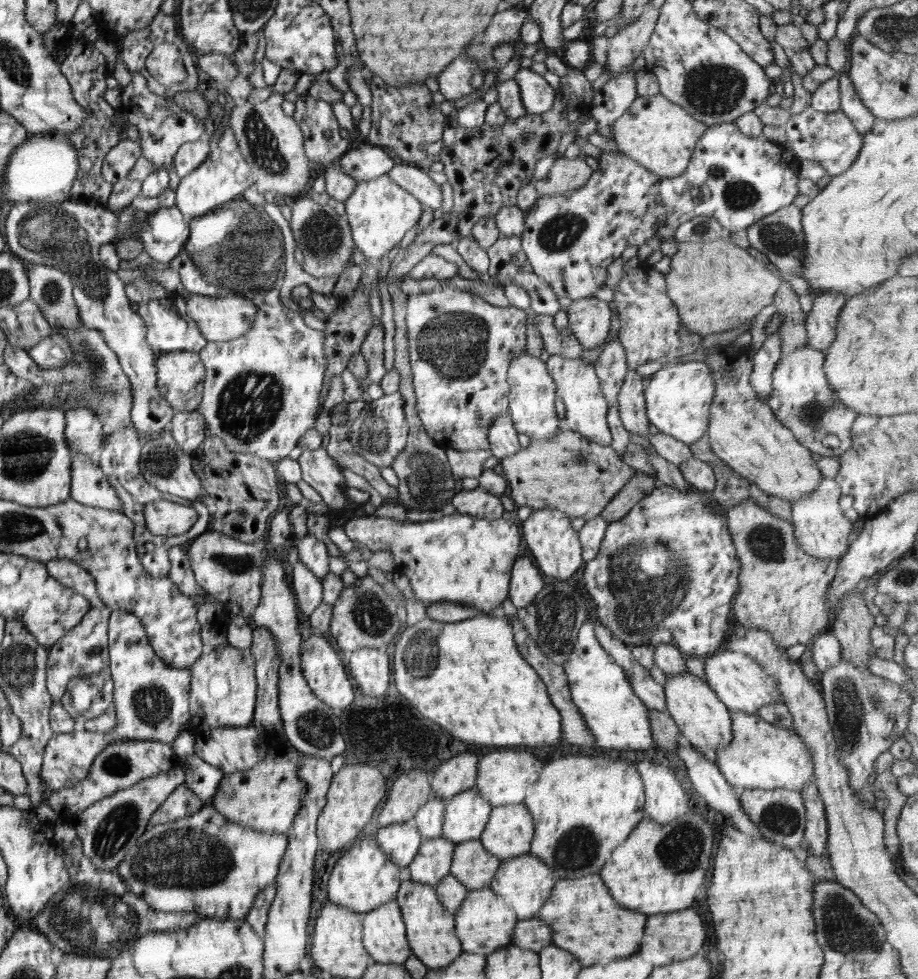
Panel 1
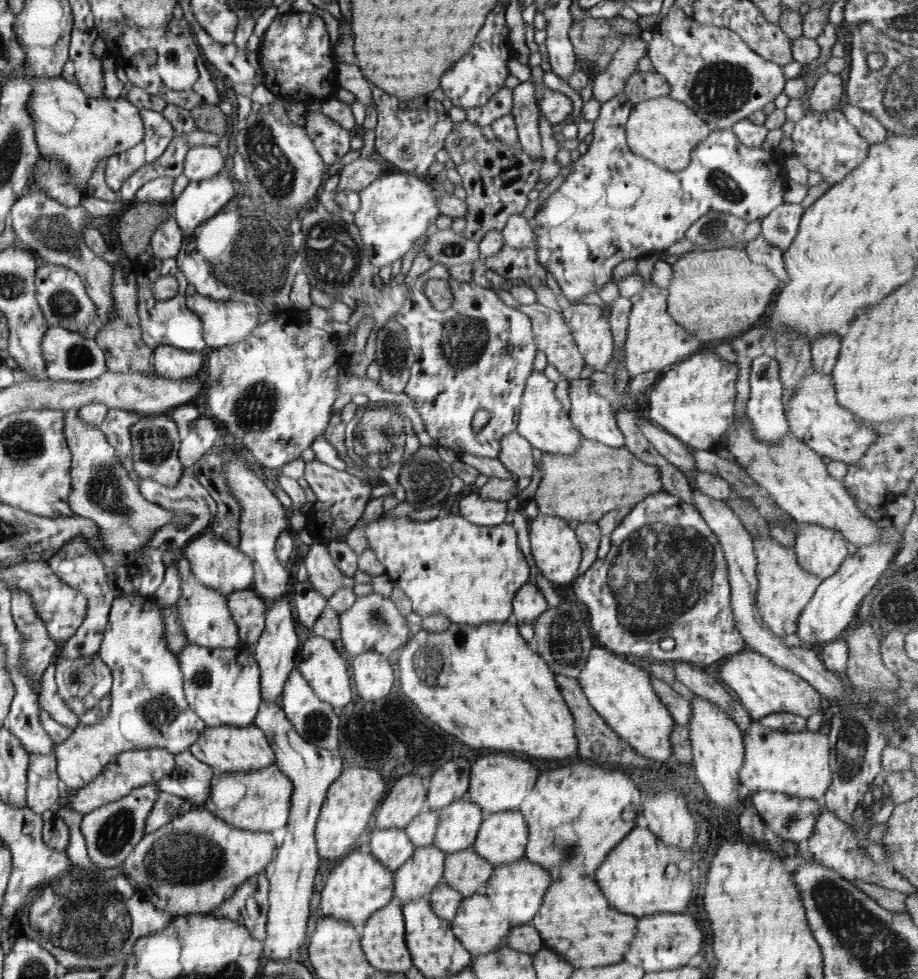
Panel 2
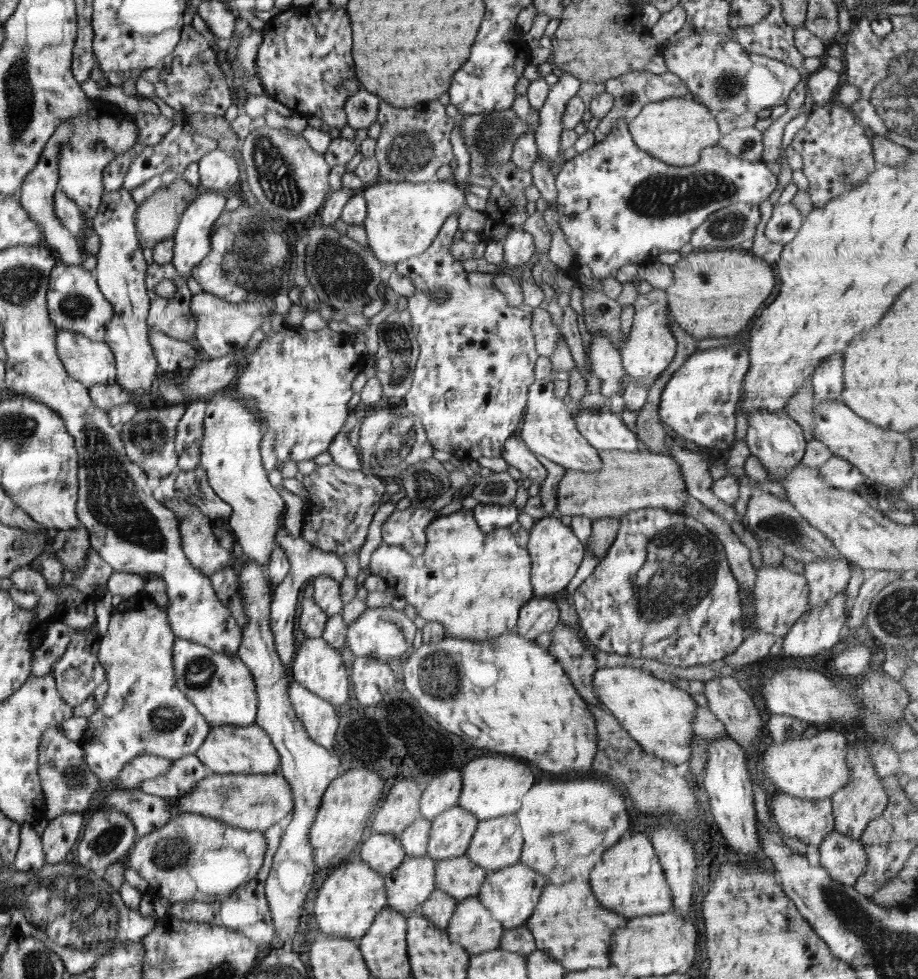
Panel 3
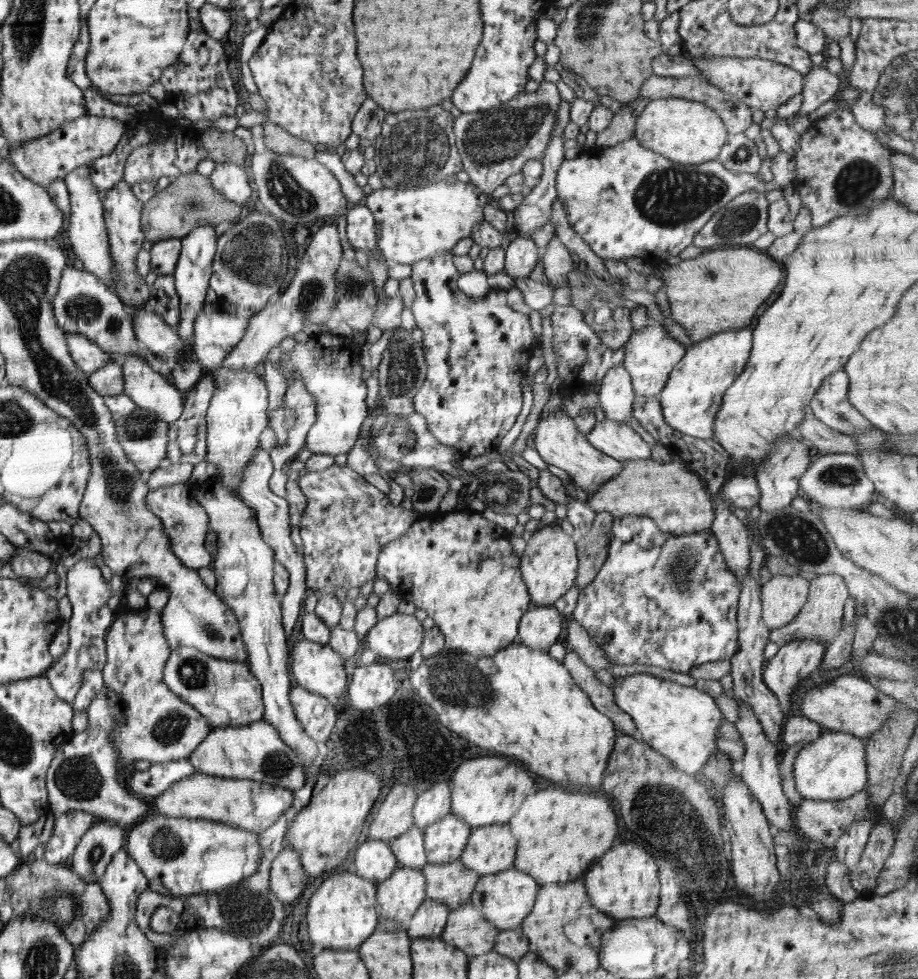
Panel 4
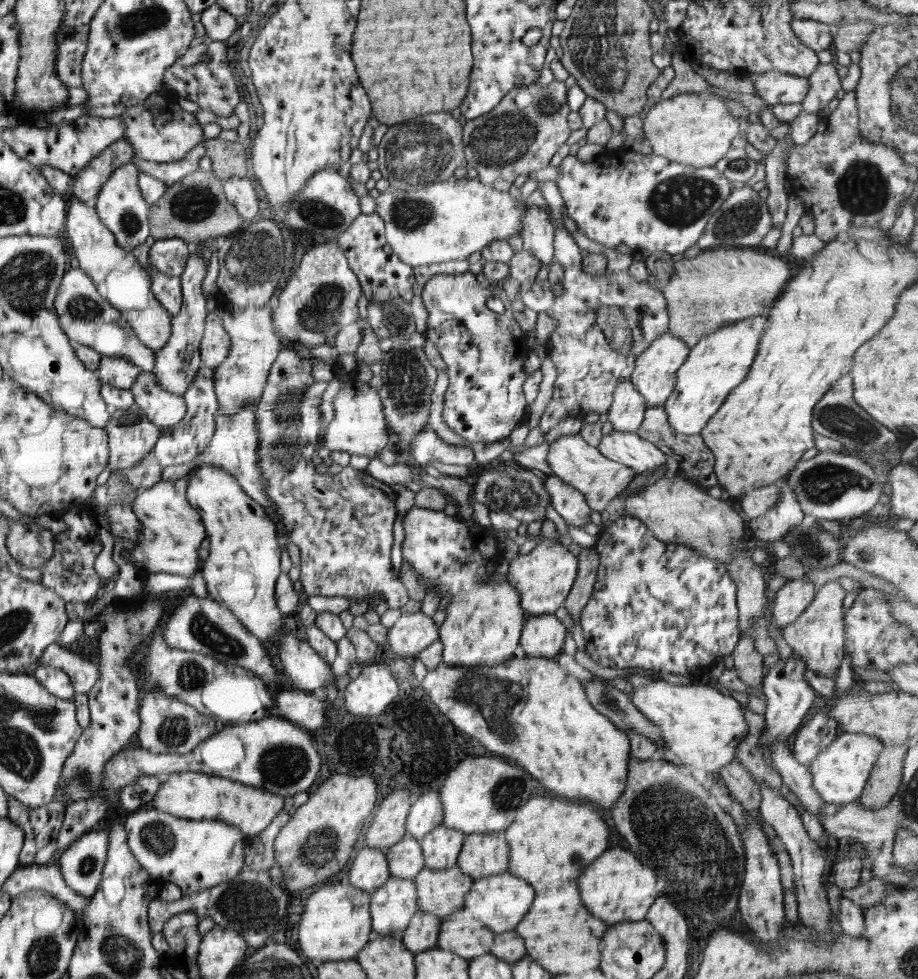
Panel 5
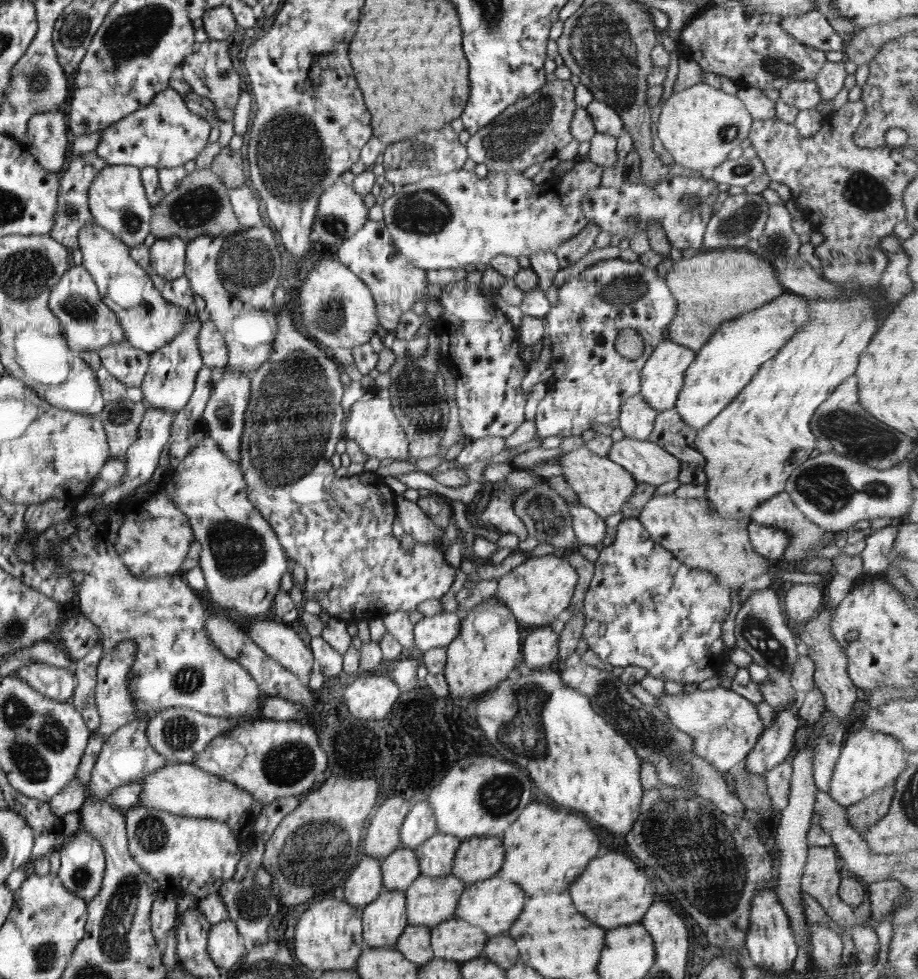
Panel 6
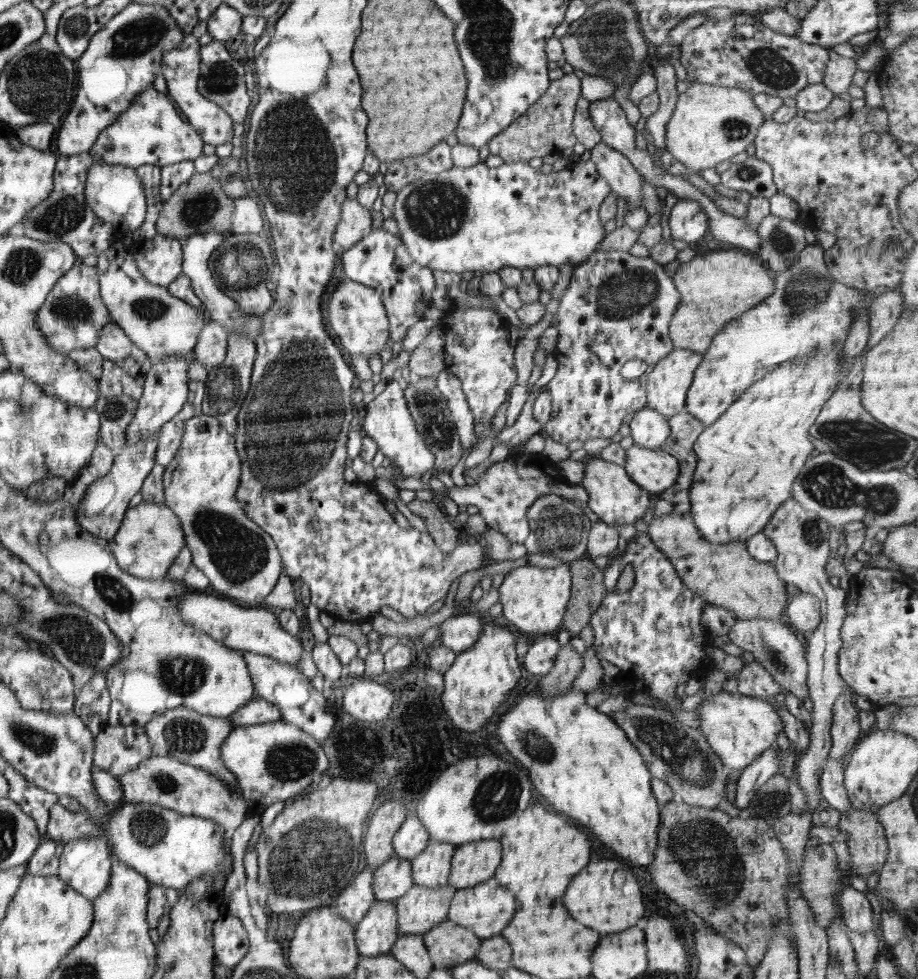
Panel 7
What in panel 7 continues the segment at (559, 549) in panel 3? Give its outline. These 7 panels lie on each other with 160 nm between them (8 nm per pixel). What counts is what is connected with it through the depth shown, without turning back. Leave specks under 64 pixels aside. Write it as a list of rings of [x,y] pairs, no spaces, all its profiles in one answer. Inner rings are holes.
[[[568,564],[556,566],[556,568],[538,568],[538,566],[525,565],[521,568],[512,570],[510,574],[504,577],[498,592],[500,600],[498,606],[502,609],[501,615],[506,622],[515,631],[522,631],[528,634],[543,634],[545,636],[555,635],[562,630],[563,618],[566,612],[568,602],[571,597],[570,568]]]

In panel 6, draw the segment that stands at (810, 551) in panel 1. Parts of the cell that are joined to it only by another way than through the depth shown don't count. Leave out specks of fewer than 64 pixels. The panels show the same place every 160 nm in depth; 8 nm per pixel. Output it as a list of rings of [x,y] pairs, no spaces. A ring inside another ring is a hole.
[[[834,575],[832,582],[828,585],[829,589],[829,601],[826,607],[819,611],[816,618],[810,618],[809,621],[799,623],[794,627],[796,637],[798,642],[802,642],[809,646],[811,653],[809,657],[813,660],[816,666],[814,670],[813,681],[816,681],[816,687],[823,692],[825,696],[825,706],[828,711],[832,711],[841,721],[848,724],[850,720],[850,712],[852,712],[852,706],[854,703],[860,701],[862,693],[860,690],[852,683],[847,674],[847,658],[843,652],[843,648],[839,645],[839,642],[835,639],[833,635],[833,630],[831,629],[832,615],[836,611],[836,608],[842,603],[842,600],[848,596],[850,590],[852,589],[854,580],[848,580]]]

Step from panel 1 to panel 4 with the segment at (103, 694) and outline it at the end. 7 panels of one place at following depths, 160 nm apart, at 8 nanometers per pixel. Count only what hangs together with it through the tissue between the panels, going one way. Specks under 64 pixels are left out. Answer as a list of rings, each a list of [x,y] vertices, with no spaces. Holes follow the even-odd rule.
[[[94,559],[77,562],[71,570],[68,570],[67,596],[72,603],[72,615],[68,620],[69,647],[44,673],[56,693],[68,703],[72,704],[76,700],[84,684],[86,671],[101,672],[105,669],[108,661],[106,638],[110,625],[116,617],[116,614],[107,606],[111,592],[111,586],[106,584]]]

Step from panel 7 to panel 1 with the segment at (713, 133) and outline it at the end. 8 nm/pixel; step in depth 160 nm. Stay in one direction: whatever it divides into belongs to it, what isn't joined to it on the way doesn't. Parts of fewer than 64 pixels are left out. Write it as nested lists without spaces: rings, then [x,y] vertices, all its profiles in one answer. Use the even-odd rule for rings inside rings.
[[[659,93],[637,97],[612,126],[618,151],[658,176],[676,178],[687,168],[698,139],[707,126],[694,119],[682,106],[670,102]]]

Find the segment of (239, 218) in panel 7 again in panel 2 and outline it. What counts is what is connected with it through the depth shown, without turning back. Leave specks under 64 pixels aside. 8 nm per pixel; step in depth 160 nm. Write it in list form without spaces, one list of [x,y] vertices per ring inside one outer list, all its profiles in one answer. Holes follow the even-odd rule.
[[[217,146],[194,147],[187,152],[183,174],[189,181],[202,182],[202,180],[210,180],[209,178],[215,174],[221,173],[227,163],[230,161],[222,159]]]

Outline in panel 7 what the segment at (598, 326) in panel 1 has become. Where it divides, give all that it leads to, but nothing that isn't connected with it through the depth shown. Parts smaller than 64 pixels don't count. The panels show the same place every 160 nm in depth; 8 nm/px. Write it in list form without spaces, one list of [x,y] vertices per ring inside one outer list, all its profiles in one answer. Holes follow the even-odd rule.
[[[652,407],[637,410],[630,420],[633,442],[649,449],[658,449],[670,436],[668,419]]]

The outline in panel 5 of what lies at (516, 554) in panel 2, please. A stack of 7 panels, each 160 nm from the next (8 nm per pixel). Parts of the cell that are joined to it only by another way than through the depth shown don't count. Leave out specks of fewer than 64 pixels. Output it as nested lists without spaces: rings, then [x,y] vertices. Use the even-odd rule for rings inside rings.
[[[415,505],[408,511],[403,524],[406,537],[402,544],[402,557],[410,563],[416,577],[424,584],[434,586],[434,592],[440,599],[450,598],[445,620],[439,627],[439,639],[443,642],[443,663],[452,668],[474,670],[479,666],[498,666],[510,660],[519,644],[526,614],[520,606],[518,592],[507,580],[498,584],[490,583],[501,559],[499,541],[490,530],[481,528],[472,519],[466,521],[448,516],[444,511],[422,509]]]

